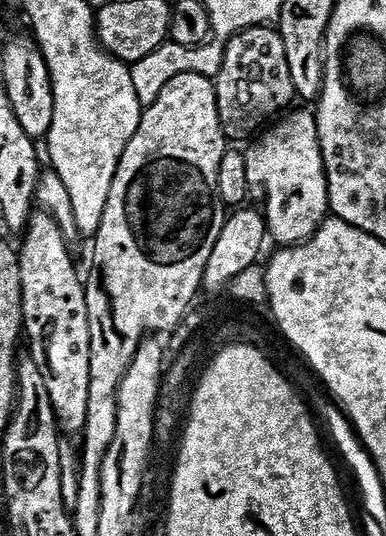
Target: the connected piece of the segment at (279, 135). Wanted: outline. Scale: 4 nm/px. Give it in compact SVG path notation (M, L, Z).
M296 109L287 110L276 120L273 120L254 140L248 144L247 151L243 152L246 163L246 179L249 190L261 193L264 199L262 212L264 214L265 230L279 246L295 245L312 236L321 222L327 217L328 184L325 179L325 169L322 167L321 148L318 147L317 123L313 110Z

